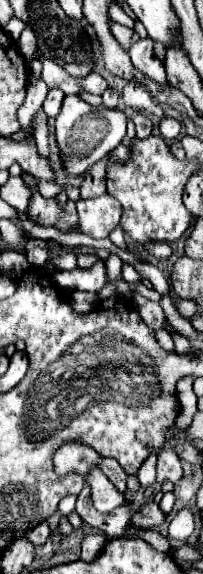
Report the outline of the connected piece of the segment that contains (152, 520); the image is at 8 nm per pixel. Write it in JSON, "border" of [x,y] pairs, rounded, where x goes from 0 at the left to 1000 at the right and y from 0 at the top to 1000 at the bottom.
{"border":[[[719,875],[700,878],[660,895],[650,895],[650,920],[660,923],[749,923],[778,913],[808,909],[808,895],[778,885],[768,875]]]}

